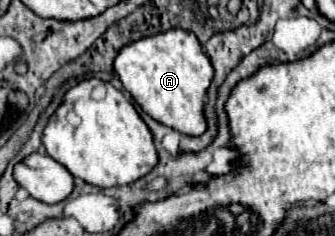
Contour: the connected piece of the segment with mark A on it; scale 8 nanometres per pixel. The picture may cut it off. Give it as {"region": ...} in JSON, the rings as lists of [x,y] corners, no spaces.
{"region":[[[168,29],[128,43],[114,59],[114,73],[120,77],[128,95],[152,119],[184,135],[204,133],[206,121],[202,109],[214,69],[210,69],[210,59],[202,53],[202,45],[194,33],[184,29]]]}

